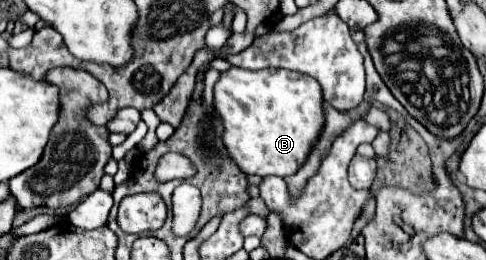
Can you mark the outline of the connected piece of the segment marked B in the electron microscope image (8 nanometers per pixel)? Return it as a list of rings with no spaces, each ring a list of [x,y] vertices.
[[[231,67],[215,83],[215,113],[221,117],[221,141],[243,173],[293,175],[307,159],[311,143],[321,133],[321,87],[307,75],[289,69],[249,71]]]

